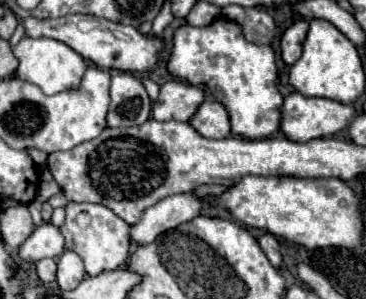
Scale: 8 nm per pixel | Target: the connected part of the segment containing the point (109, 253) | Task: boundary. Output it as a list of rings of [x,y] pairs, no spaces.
[[[71,201],[67,205],[67,221],[63,223],[61,233],[65,237],[65,249],[77,253],[83,259],[87,275],[97,275],[107,269],[117,269],[125,265],[125,261],[129,259],[129,247],[131,247],[129,225],[105,205]]]

